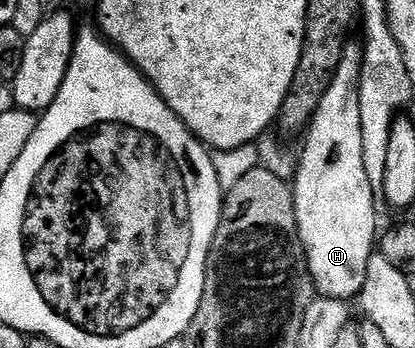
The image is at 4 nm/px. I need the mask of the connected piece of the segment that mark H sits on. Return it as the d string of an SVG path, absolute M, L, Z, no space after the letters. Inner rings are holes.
M346 42L343 49L343 57L339 57L339 65L333 74L331 85L327 85L327 93L323 93L319 109L313 118L309 120L307 134L305 139L305 148L301 151L301 159L295 163L295 178L292 180L293 200L295 201L295 217L299 225L299 237L301 244L305 246L305 259L309 263L309 272L313 278L314 288L326 299L344 299L346 301L360 296L361 289L365 284L367 277L367 265L372 261L375 254L375 244L379 239L379 230L377 231L377 199L378 196L371 189L371 181L367 177L367 165L363 165L363 117L361 116L361 74L363 73L363 61L365 60L365 49L360 42Z

